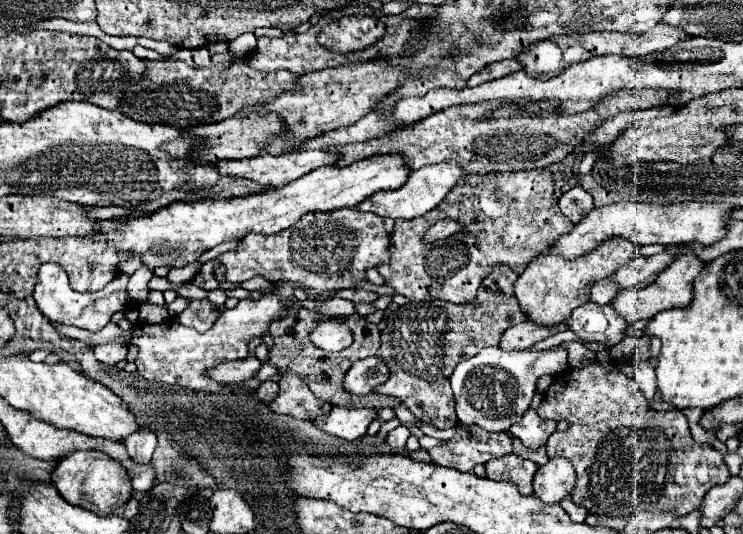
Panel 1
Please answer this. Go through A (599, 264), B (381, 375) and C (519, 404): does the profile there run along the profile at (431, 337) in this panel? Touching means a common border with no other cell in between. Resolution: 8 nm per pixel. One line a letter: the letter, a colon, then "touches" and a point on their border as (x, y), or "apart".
A: touches (517, 299)
B: touches (388, 370)
C: touches (452, 373)

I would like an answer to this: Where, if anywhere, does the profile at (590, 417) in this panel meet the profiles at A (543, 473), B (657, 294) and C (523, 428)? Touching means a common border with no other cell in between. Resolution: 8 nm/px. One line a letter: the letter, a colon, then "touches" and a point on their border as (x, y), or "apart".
A: touches (572, 466)
B: apart
C: touches (544, 417)

